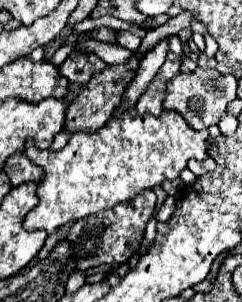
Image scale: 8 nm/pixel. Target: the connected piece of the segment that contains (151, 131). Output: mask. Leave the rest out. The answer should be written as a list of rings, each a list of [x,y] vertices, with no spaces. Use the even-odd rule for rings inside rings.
[[[136,110],[126,112],[122,118],[108,120],[106,126],[94,134],[88,134],[88,132],[74,134],[70,142],[56,152],[38,150],[32,144],[32,140],[28,140],[26,156],[44,170],[44,180],[38,184],[40,204],[28,212],[28,216],[24,218],[24,228],[28,232],[46,230],[48,234],[52,234],[60,226],[72,220],[86,218],[90,214],[98,214],[102,210],[114,208],[116,204],[122,204],[124,200],[132,200],[132,196],[138,196],[144,190],[162,184],[164,180],[176,180],[186,168],[186,162],[190,158],[196,158],[196,160],[208,158],[206,142],[208,142],[208,130],[202,130],[202,132],[192,130],[178,112],[170,112],[170,110],[164,110],[160,116],[152,116],[152,114],[140,116]]]

